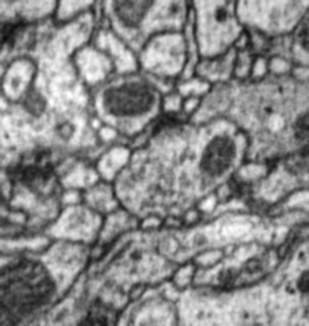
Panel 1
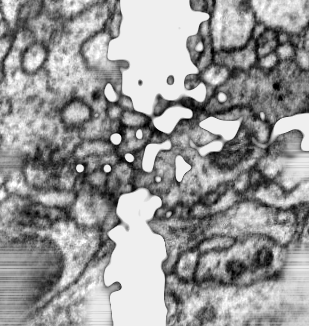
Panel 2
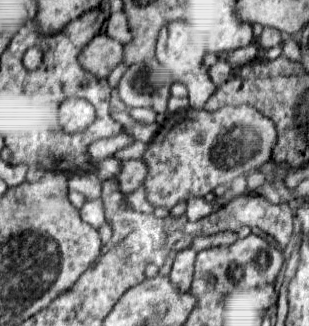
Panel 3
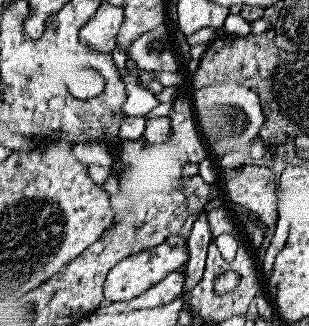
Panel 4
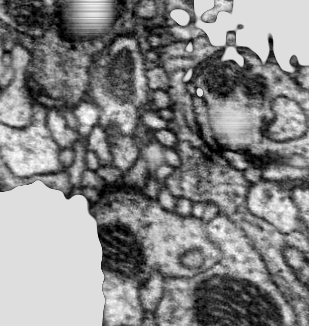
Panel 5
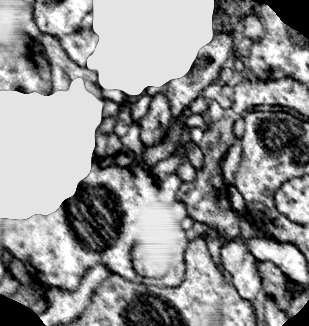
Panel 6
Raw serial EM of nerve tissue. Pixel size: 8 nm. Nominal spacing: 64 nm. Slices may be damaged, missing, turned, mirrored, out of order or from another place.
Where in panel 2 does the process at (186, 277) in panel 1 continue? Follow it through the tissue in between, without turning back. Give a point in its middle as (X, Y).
(186, 268)

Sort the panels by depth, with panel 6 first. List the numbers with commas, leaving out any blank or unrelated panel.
6, 5, 4, 3, 2, 1

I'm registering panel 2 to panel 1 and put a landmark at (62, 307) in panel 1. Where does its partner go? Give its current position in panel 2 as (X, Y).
(70, 291)

